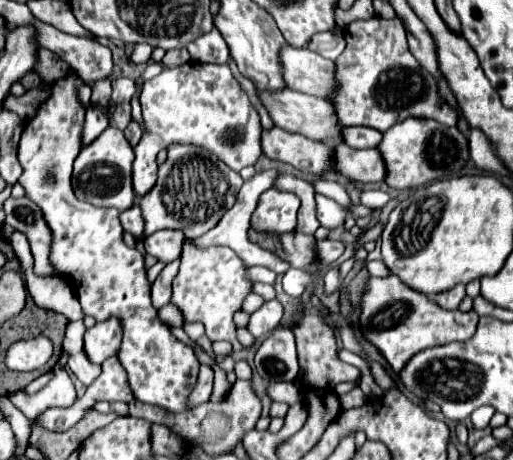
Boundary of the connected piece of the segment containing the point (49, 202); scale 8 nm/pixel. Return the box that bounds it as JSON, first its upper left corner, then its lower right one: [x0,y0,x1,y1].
[17,73,199,413]

